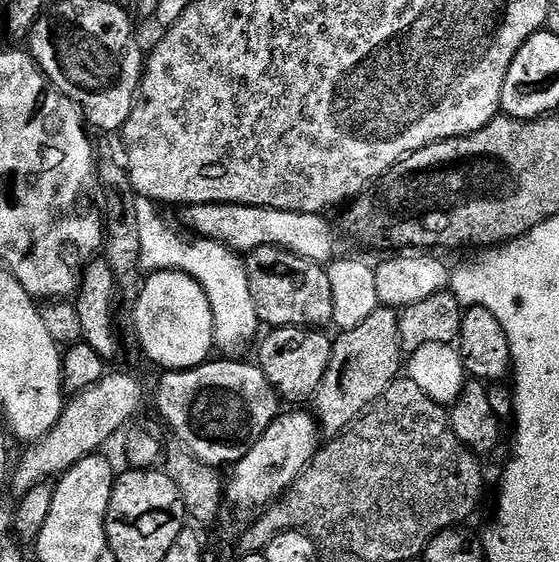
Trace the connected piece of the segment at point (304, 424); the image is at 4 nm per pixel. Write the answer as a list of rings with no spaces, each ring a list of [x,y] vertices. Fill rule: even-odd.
[[[281,412],[264,434],[252,444],[249,451],[231,470],[232,482],[226,485],[226,501],[230,506],[252,509],[255,505],[267,507],[280,500],[293,485],[297,477],[312,464],[322,448],[322,426],[311,412]]]

